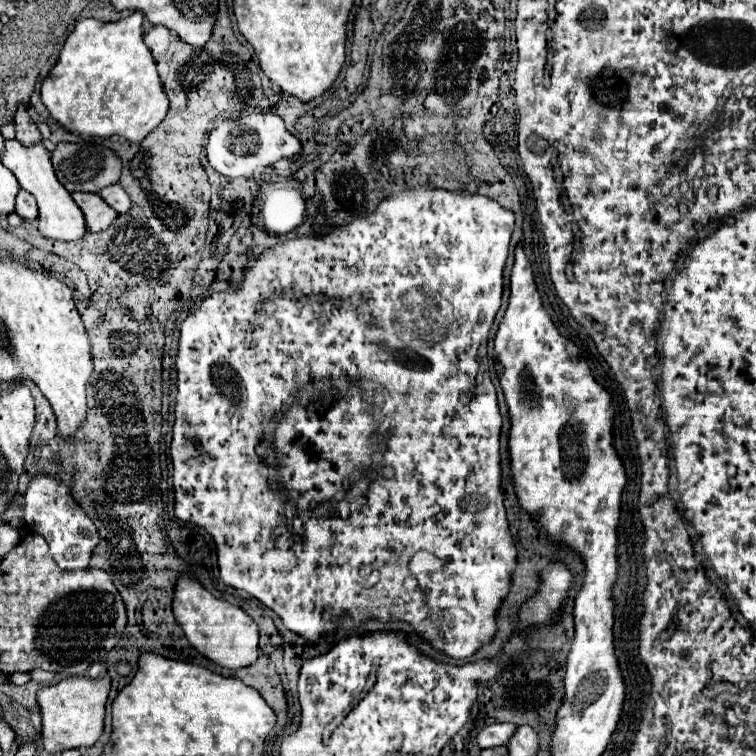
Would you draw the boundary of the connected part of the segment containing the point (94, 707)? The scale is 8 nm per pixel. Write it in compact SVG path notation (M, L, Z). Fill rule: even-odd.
M69 676L55 686L45 686L37 692L37 702L43 716L43 748L49 754L57 754L69 748L89 748L103 734L105 702L111 690L111 678L83 678Z

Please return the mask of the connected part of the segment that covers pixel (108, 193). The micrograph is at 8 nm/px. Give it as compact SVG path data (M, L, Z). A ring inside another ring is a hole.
M113 184L113 186L103 188L103 190L99 192L99 196L101 196L107 204L111 204L111 208L115 208L119 214L125 214L125 212L129 210L129 206L131 206L131 200L129 200L127 192L125 192L119 184Z

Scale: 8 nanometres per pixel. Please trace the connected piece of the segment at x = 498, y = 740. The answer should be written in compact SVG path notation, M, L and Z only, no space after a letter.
M491 724L491 726L485 726L477 736L479 746L481 748L495 748L495 746L507 744L511 740L511 736L515 734L515 730L517 730L517 724Z

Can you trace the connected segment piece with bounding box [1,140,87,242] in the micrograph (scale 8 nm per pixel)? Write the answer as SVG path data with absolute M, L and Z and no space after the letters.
M17 140L5 142L5 152L1 154L3 164L17 176L21 188L25 188L27 192L31 192L37 200L39 206L39 232L43 238L49 240L63 240L63 242L81 242L83 236L87 234L87 226L85 226L85 216L81 212L81 208L75 204L75 200L71 198L71 194L59 184L53 166L51 166L51 154L47 152L47 148L43 144L37 144L33 148L25 148L21 144L17 144Z

